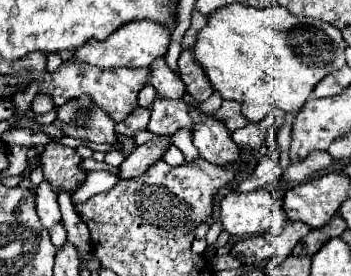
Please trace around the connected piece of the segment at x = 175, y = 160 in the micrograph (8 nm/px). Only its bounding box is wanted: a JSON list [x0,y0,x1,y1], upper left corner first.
[163,145,185,165]

